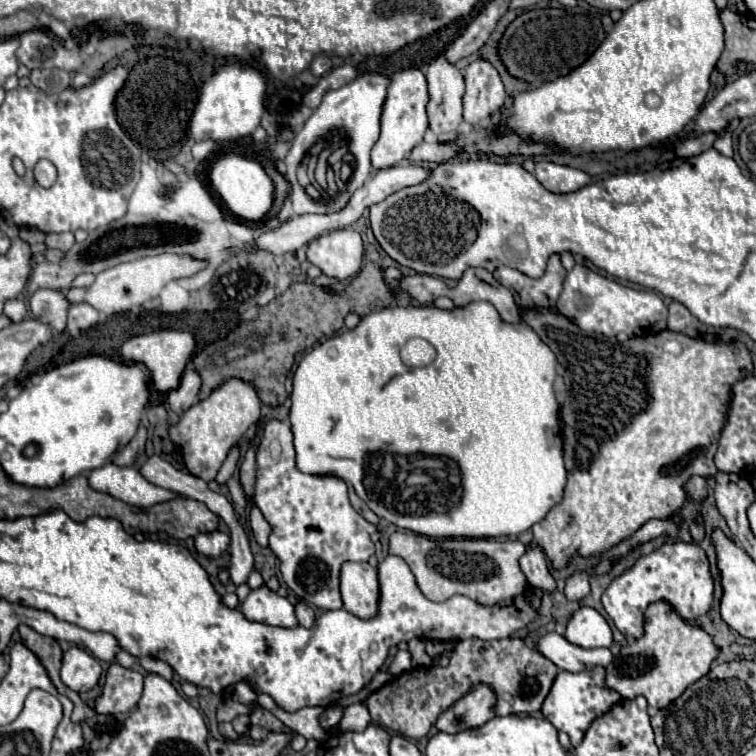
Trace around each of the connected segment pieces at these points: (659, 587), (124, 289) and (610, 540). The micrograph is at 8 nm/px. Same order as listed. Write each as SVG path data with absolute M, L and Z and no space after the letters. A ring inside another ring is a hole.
M666 541L656 551L638 557L632 567L628 567L620 577L612 581L612 595L606 609L610 609L610 601L612 621L626 637L640 637L644 633L644 609L656 601L670 603L682 619L694 621L700 615L706 615L714 601L714 579L710 573L708 557L698 543Z
M170 253L156 255L156 257L144 257L144 259L136 259L136 261L106 269L96 275L96 281L90 287L72 287L64 295L70 305L78 305L78 303L88 301L88 305L92 305L94 309L104 311L108 315L116 315L116 313L128 311L134 305L142 305L142 303L154 299L166 283L170 283L178 277L194 275L202 267L204 267L202 261L196 261L190 257L180 257L180 255L170 255Z
M530 309L522 313L522 319L556 353L560 363L558 375L570 391L560 409L564 461L568 469L564 499L532 527L534 541L546 551L554 567L562 569L576 551L582 557L604 553L634 535L646 521L672 517L684 507L688 499L684 485L694 475L716 475L714 453L728 419L732 385L744 377L752 357L742 341L706 343L668 329L620 343L616 337L582 331L570 319L558 315L556 309ZM668 339L680 341L680 355L666 353L658 347L658 343Z

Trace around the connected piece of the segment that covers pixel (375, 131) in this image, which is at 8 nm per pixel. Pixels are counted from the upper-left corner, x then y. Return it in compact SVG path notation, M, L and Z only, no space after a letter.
M362 73L362 75L358 75L354 81L342 85L340 89L328 91L324 95L320 107L312 113L312 117L306 121L306 125L296 133L296 137L292 141L292 147L290 147L290 151L288 151L286 159L284 159L284 163L288 167L286 179L292 185L290 199L292 199L292 207L294 207L296 215L332 213L332 211L338 209L338 207L332 207L332 205L320 203L320 201L300 201L300 183L296 181L296 169L302 163L302 155L324 133L328 133L332 127L344 129L350 135L350 151L354 151L354 157L356 157L356 171L350 177L350 193L354 193L358 187L364 185L364 181L370 175L370 167L372 167L370 165L370 151L372 151L372 147L374 147L374 143L378 141L378 135L380 135L380 117L382 117L382 107L384 107L384 101L386 101L388 85L390 85L390 77L388 75L382 75L382 73Z

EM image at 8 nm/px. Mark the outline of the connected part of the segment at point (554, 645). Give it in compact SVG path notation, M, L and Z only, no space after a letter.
M554 631L538 637L536 651L540 655L544 655L546 659L550 659L558 669L572 671L572 673L592 669L594 665L606 667L612 661L610 649L606 649L606 647L582 649L578 645L572 645L570 641L566 641L562 635L558 635Z

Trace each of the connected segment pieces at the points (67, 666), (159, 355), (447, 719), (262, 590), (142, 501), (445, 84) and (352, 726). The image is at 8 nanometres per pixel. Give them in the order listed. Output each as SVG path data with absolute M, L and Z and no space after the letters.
M72 645L68 651L64 651L62 666L62 682L76 693L86 693L94 689L102 675L98 659L94 659L86 649L78 645Z
M156 331L156 333L138 335L138 337L128 339L120 351L122 351L124 361L140 361L150 369L152 387L156 391L170 391L178 387L186 361L190 359L194 351L194 337L192 333L186 333L186 331Z
M476 685L466 697L458 699L448 711L438 717L436 729L444 733L458 733L482 727L482 723L494 719L494 703L496 697L492 689L486 685Z
M266 585L252 589L240 605L240 611L250 621L260 621L278 627L296 627L294 605L286 597L280 597L278 593L270 591Z
M114 463L90 471L88 483L92 489L108 493L140 509L148 509L156 503L164 503L178 497L178 493L174 491L166 491L164 487L154 487L154 483L146 483L146 479L142 479L142 473L138 469L116 467Z
M438 55L428 63L426 79L430 91L428 103L430 129L440 139L450 137L464 123L462 117L464 75L456 63L450 63L444 55Z
M362 701L348 705L344 709L344 717L338 725L338 729L342 731L362 731L366 725L370 723L370 713L368 713L368 707L363 704Z

